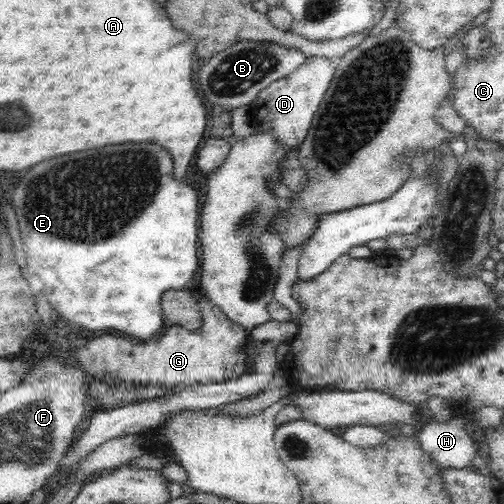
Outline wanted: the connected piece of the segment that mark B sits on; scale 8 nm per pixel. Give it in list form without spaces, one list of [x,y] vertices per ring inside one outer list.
[[[240,41],[205,61],[200,70],[200,90],[213,106],[220,104],[225,110],[232,111],[251,102],[260,90],[275,80],[294,72],[306,59],[304,52],[297,48],[286,48],[268,41]]]

